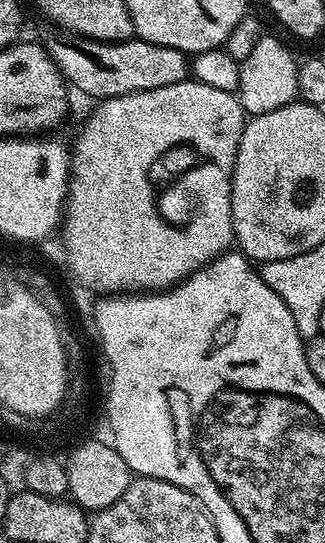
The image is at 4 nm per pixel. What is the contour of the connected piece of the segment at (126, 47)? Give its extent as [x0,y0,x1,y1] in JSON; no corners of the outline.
[42,30,190,101]

